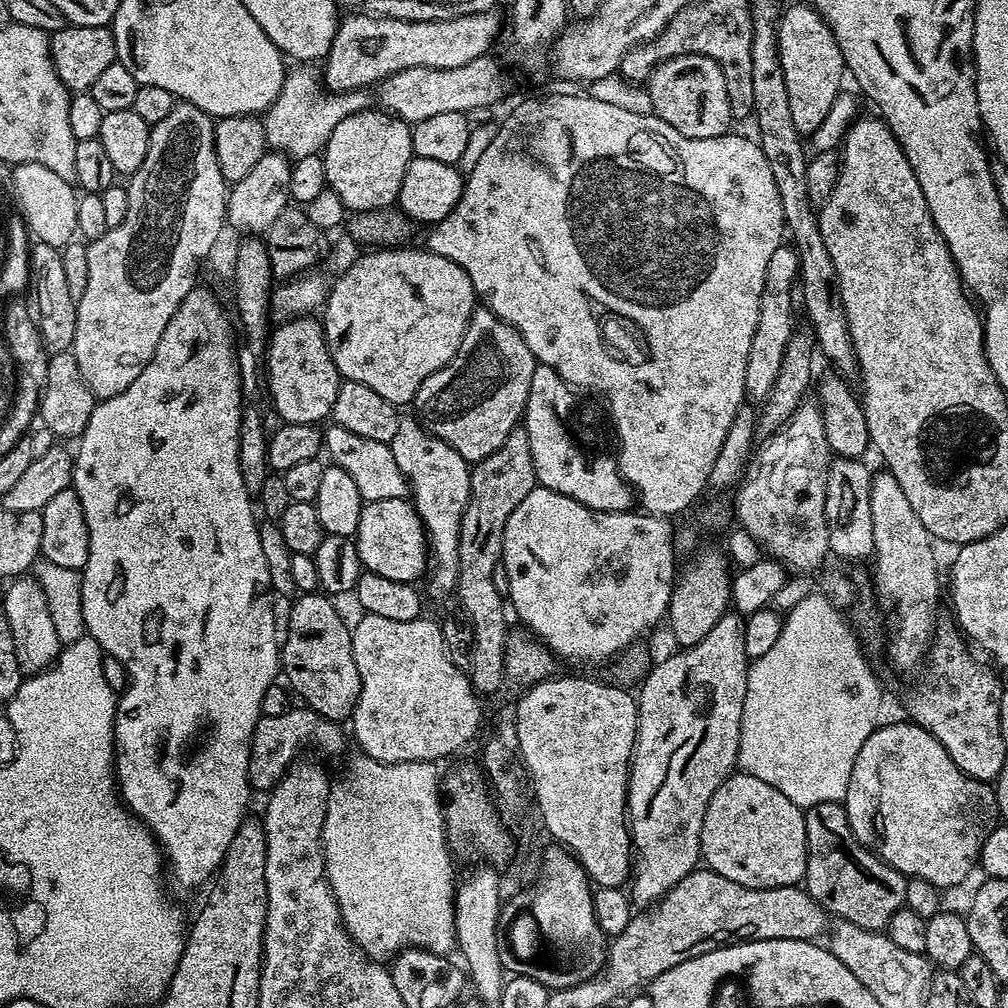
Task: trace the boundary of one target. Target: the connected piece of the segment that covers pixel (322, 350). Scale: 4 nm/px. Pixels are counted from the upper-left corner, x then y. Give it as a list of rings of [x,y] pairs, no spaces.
[[[309,314],[273,327],[266,345],[267,356],[268,396],[273,410],[281,416],[279,419],[286,424],[319,425],[320,420],[327,421],[342,377],[328,356],[323,323]]]

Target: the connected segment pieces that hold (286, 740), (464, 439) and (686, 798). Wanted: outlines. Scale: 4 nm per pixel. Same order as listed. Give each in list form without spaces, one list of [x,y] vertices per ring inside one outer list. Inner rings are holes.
[[[292,706],[288,712],[278,717],[261,715],[254,726],[252,745],[250,746],[250,770],[248,782],[253,789],[271,790],[284,778],[284,773],[292,767],[296,756],[313,740],[328,756],[336,756],[344,748],[344,736],[340,733],[341,725],[324,719],[307,706]]]
[[[504,324],[500,327],[500,332],[496,332],[496,340],[504,340],[504,348],[508,348],[508,352],[520,352],[520,356],[516,356],[516,360],[524,360],[524,364],[520,364],[520,368],[512,368],[512,372],[516,372],[516,380],[508,380],[508,384],[504,384],[504,388],[500,388],[500,392],[496,392],[496,396],[492,396],[492,400],[488,400],[488,404],[480,404],[480,408],[476,408],[476,412],[468,412],[468,416],[460,416],[460,420],[452,420],[452,424],[444,424],[442,441],[455,449],[467,462],[472,456],[476,456],[479,462],[484,460],[484,452],[492,454],[506,440],[504,432],[519,425],[520,421],[516,412],[524,412],[528,396],[534,388],[533,374],[537,363],[533,352],[526,346],[520,333],[516,329],[507,328],[507,325]]]
[[[729,610],[724,613],[724,617],[714,625],[714,630],[689,648],[676,650],[673,656],[665,658],[661,664],[653,663],[649,667],[642,683],[639,685],[638,699],[636,701],[636,713],[638,714],[638,726],[636,727],[636,741],[632,751],[632,763],[628,770],[628,831],[631,833],[632,851],[634,856],[634,875],[630,880],[630,899],[637,909],[644,910],[661,900],[686,874],[695,872],[701,863],[700,839],[702,838],[702,822],[706,814],[706,806],[710,806],[710,798],[714,798],[714,790],[722,786],[726,777],[733,775],[740,758],[740,727],[742,726],[742,714],[744,713],[744,703],[746,702],[746,690],[748,689],[748,669],[750,661],[746,654],[746,638],[744,637],[743,615]]]

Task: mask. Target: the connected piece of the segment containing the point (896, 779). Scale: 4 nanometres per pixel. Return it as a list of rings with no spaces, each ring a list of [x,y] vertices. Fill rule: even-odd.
[[[911,722],[881,723],[870,738],[866,738],[862,750],[858,750],[858,758],[854,758],[850,786],[846,786],[842,803],[850,830],[859,844],[875,852],[904,877],[925,880],[941,890],[962,883],[971,874],[972,867],[977,867],[982,846],[1000,820],[995,787],[982,780],[971,780],[965,772],[958,770],[942,742]]]

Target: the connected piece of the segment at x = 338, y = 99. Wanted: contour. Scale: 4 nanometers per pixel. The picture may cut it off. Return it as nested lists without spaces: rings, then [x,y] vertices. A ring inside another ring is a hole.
[[[289,71],[278,98],[263,113],[264,133],[268,148],[281,150],[291,157],[317,154],[327,144],[334,126],[352,112],[363,112],[369,107],[368,92],[364,90],[333,91],[323,90],[321,81],[316,81],[308,72]]]

